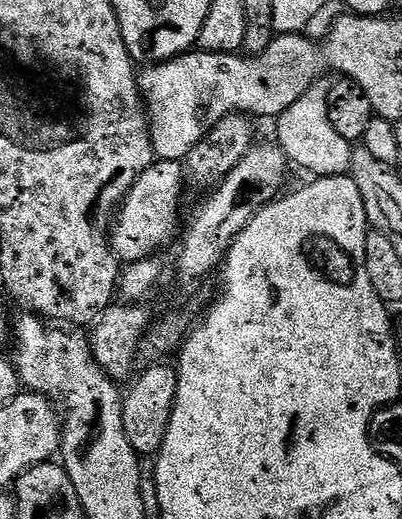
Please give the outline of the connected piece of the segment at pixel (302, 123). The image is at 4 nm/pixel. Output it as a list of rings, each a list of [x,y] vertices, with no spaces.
[[[322,83],[313,84],[300,99],[288,106],[288,110],[279,114],[276,118],[276,143],[293,167],[295,164],[296,167],[311,172],[311,177],[345,176],[350,170],[354,148],[336,132],[328,118],[328,94],[331,85]]]

